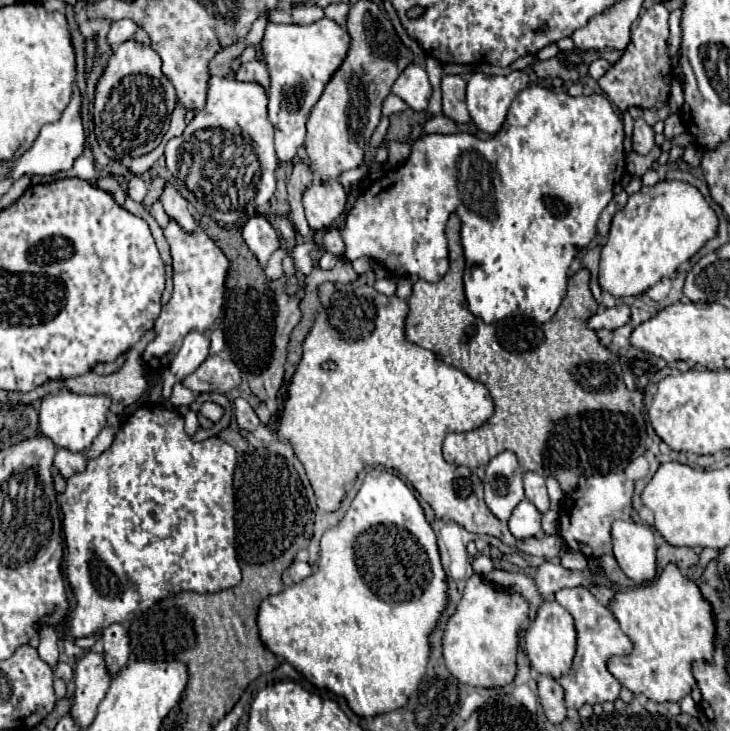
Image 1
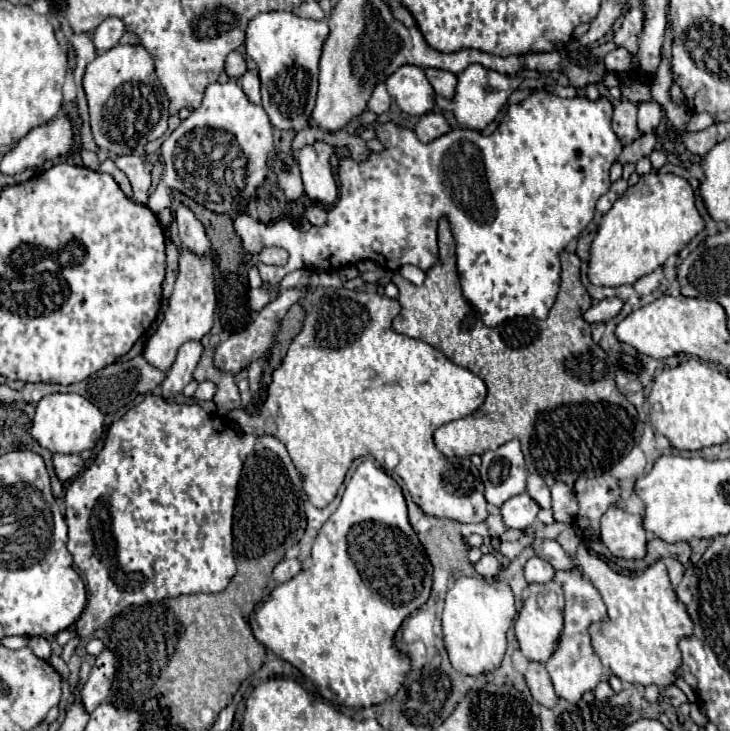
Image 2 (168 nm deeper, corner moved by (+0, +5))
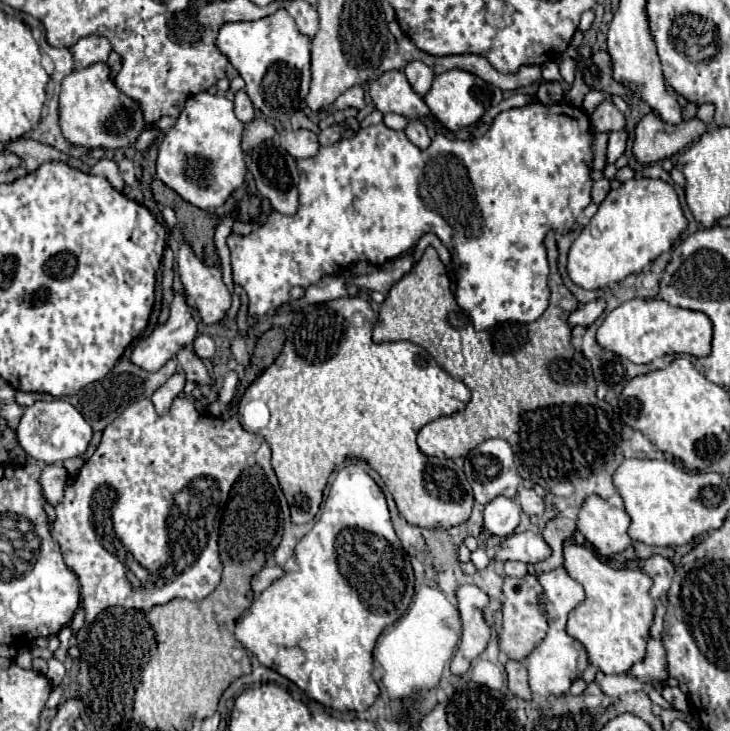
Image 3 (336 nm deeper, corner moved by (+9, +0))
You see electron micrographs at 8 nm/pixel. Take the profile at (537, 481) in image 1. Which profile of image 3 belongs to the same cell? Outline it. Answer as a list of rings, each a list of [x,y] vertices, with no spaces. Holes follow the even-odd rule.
[[[521,488],[517,498],[519,498],[521,508],[523,508],[523,512],[525,512],[527,516],[533,516],[533,514],[541,516],[541,514],[545,512],[545,502],[541,500],[541,496],[537,496],[535,490],[531,490],[531,488]]]

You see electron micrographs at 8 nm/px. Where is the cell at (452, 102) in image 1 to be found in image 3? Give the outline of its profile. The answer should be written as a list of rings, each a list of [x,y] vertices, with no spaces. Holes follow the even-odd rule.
[[[409,62],[405,66],[405,74],[407,74],[407,80],[411,82],[413,90],[419,94],[419,96],[425,96],[429,90],[431,90],[431,84],[435,80],[435,74],[429,66],[425,66],[423,62]]]

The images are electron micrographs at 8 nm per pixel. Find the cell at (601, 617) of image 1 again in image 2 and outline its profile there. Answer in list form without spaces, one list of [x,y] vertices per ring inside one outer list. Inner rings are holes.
[[[580,567],[570,571],[556,571],[554,581],[560,583],[564,589],[566,607],[564,607],[564,629],[552,657],[546,661],[546,669],[552,679],[556,695],[570,703],[576,703],[586,691],[592,691],[600,681],[608,681],[610,677],[610,669],[602,667],[598,655],[592,649],[590,635],[588,635],[588,625],[594,621],[604,621],[608,613],[604,609],[604,601],[598,589],[584,577]]]

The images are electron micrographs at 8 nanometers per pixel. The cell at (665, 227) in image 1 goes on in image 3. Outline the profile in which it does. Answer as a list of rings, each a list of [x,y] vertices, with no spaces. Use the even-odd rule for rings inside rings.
[[[643,176],[623,182],[619,190],[607,194],[589,226],[573,242],[567,260],[569,278],[585,290],[621,282],[629,274],[643,272],[657,256],[669,252],[685,228],[687,220],[671,184]]]

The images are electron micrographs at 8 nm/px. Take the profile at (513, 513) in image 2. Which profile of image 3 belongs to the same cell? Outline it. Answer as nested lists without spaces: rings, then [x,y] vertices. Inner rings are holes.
[[[495,498],[485,506],[483,512],[485,518],[485,530],[499,536],[499,538],[507,538],[513,534],[513,530],[519,524],[521,518],[521,506],[515,498]]]

